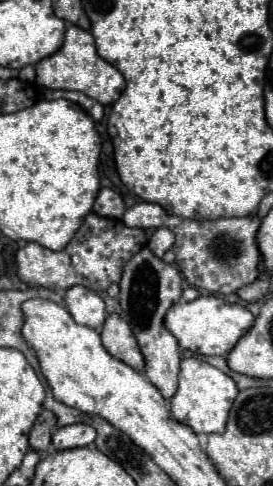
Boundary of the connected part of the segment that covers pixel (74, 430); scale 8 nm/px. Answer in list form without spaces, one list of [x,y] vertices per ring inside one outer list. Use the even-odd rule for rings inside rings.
[[[71,424],[57,428],[53,434],[53,446],[55,450],[67,450],[67,448],[79,448],[89,446],[95,440],[95,428],[89,424]]]

